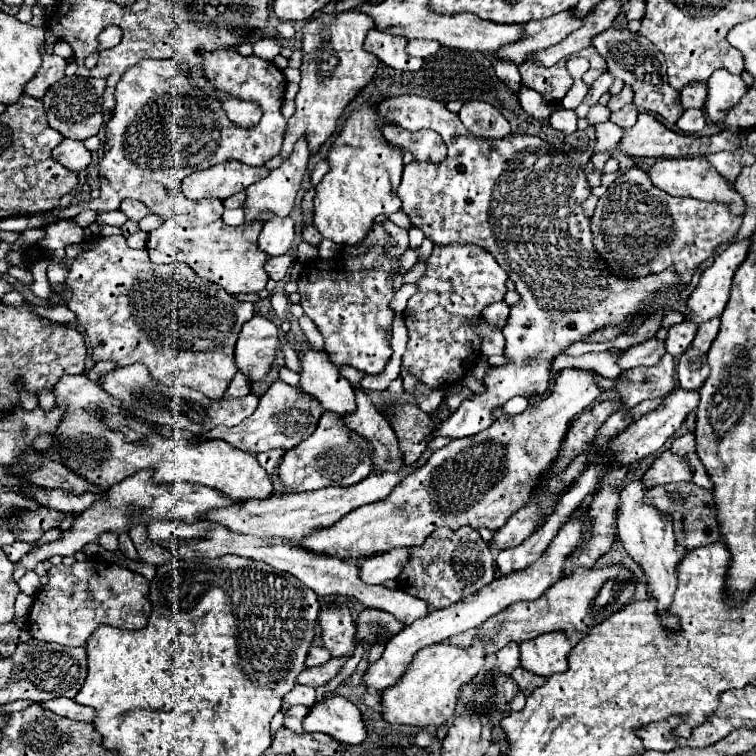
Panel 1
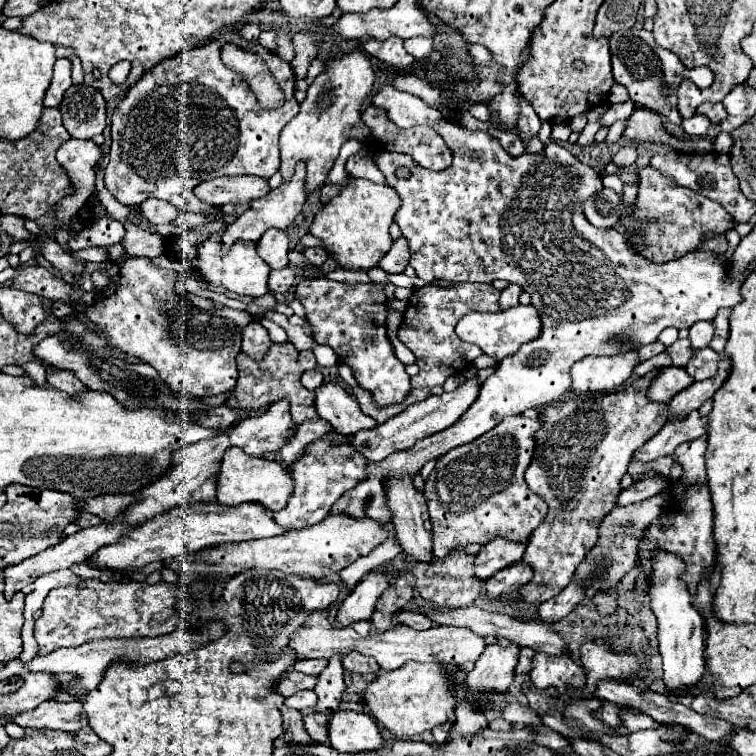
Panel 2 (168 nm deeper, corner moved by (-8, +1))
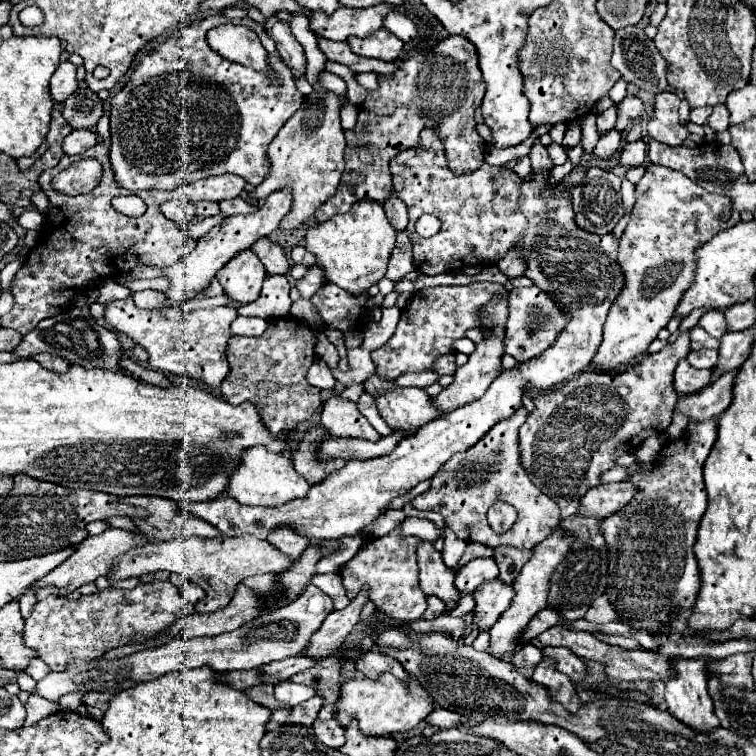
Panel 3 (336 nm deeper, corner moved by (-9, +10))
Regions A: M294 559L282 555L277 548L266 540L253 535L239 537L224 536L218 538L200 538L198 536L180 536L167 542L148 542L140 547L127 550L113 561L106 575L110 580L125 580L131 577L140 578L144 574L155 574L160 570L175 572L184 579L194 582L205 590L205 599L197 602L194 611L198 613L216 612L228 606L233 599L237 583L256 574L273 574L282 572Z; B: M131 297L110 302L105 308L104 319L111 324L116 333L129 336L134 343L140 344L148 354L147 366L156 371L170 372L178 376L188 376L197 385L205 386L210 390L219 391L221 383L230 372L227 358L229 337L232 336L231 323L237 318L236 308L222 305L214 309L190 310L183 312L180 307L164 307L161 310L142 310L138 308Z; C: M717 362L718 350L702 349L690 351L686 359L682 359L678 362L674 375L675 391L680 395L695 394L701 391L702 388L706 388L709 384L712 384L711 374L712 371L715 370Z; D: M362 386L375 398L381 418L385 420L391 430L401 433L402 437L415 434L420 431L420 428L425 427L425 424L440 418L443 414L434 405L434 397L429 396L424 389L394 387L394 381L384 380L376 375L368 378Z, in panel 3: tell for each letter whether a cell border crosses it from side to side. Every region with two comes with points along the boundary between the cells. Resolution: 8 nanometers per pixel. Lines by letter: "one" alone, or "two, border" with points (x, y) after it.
A: one
B: one
C: two, border (686, 358), (694, 367), (710, 368), (712, 370)
D: one

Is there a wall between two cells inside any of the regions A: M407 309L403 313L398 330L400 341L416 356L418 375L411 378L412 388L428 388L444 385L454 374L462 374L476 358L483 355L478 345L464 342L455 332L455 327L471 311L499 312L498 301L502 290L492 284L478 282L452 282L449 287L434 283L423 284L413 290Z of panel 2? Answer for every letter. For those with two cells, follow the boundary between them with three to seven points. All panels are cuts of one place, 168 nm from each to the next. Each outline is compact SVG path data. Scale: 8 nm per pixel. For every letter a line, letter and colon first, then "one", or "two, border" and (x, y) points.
A: one

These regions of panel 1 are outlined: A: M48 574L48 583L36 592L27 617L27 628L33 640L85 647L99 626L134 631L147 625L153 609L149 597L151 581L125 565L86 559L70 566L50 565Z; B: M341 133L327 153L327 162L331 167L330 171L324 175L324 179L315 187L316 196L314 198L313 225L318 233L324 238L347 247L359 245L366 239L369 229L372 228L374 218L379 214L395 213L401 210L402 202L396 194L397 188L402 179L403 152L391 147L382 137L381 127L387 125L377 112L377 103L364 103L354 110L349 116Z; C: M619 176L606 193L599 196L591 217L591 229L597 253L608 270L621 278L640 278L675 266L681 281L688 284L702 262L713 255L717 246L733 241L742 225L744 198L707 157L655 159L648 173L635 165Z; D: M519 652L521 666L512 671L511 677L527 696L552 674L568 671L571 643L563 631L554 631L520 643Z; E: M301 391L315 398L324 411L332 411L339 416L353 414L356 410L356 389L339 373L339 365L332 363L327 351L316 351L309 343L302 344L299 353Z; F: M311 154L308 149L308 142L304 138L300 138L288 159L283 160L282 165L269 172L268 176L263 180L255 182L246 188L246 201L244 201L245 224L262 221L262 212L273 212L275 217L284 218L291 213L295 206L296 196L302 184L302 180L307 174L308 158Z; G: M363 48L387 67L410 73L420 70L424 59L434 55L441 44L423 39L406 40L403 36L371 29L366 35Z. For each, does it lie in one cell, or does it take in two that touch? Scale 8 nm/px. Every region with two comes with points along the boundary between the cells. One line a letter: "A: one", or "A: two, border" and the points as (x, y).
A: one
B: one
C: two, border (648, 173), (647, 176), (653, 185), (671, 195), (723, 203), (731, 213), (740, 217)
D: two, border (521, 667), (534, 673), (546, 678)
E: one
F: one
G: two, border (409, 40), (405, 46), (406, 51), (423, 60)

